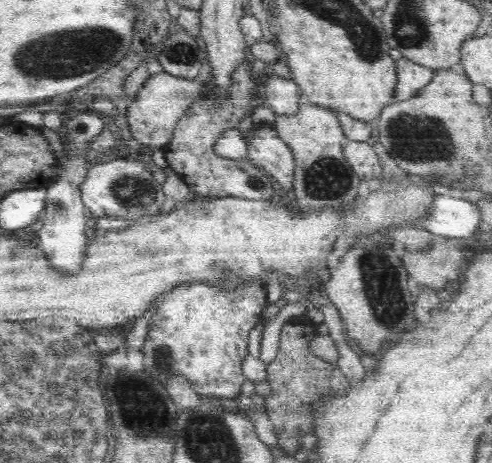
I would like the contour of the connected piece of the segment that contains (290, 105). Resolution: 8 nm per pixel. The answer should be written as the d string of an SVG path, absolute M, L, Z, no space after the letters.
M269 72L269 80L263 86L265 105L277 115L295 115L304 101L299 85L293 79L283 79Z

